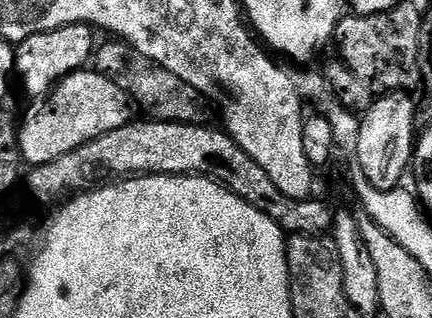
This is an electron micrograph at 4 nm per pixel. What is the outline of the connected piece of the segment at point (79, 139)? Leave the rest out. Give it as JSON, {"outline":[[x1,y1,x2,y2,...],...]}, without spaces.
{"outline":[[95,70,72,72,52,91,31,103,16,128,16,148,21,161,28,166,54,162,54,158,110,130,118,130,130,116,125,97,114,81]]}

